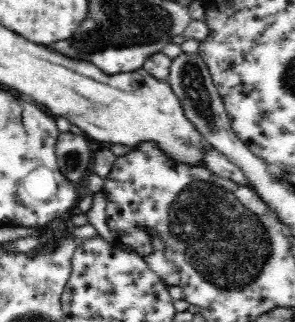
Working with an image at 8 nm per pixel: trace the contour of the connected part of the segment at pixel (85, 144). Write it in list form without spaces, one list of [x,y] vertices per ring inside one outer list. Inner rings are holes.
[[[60,133],[55,145],[55,155],[62,174],[72,184],[79,184],[87,175],[87,168],[92,159],[89,149],[89,139],[84,135]]]

